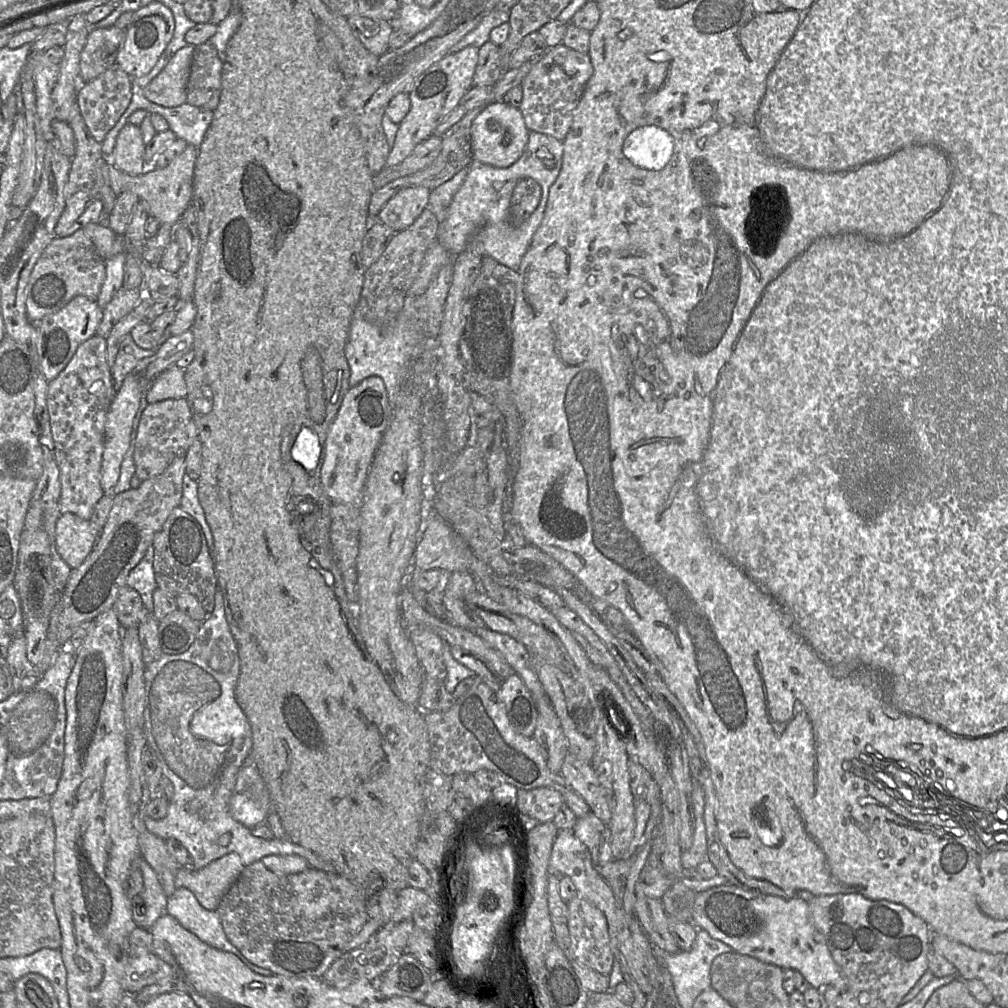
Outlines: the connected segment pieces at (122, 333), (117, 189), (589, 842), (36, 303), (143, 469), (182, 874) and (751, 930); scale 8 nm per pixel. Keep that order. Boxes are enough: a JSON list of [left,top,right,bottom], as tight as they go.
[[106,299,151,368],[109,144,198,226],[572,812,614,868],[26,229,105,324],[135,398,197,481],[175,852,243,911],[693,884,841,990]]

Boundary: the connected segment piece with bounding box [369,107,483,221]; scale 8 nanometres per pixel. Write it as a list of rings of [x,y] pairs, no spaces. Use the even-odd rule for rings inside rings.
[[[477,107],[468,112],[465,116],[461,118],[457,123],[455,123],[450,129],[448,129],[442,136],[442,147],[437,158],[426,168],[402,178],[398,178],[385,186],[376,189],[370,200],[369,204],[369,216],[371,220],[378,220],[378,215],[386,203],[400,190],[408,187],[425,187],[430,191],[434,190],[441,184],[450,180],[455,174],[460,170],[467,168],[473,161],[472,154],[472,136],[471,127],[474,119],[481,112],[483,107]]]

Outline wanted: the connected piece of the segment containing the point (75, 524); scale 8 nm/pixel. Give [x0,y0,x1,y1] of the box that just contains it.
[55,514,100,569]

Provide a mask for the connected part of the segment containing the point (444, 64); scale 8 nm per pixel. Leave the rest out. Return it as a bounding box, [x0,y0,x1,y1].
[386,46,479,166]

